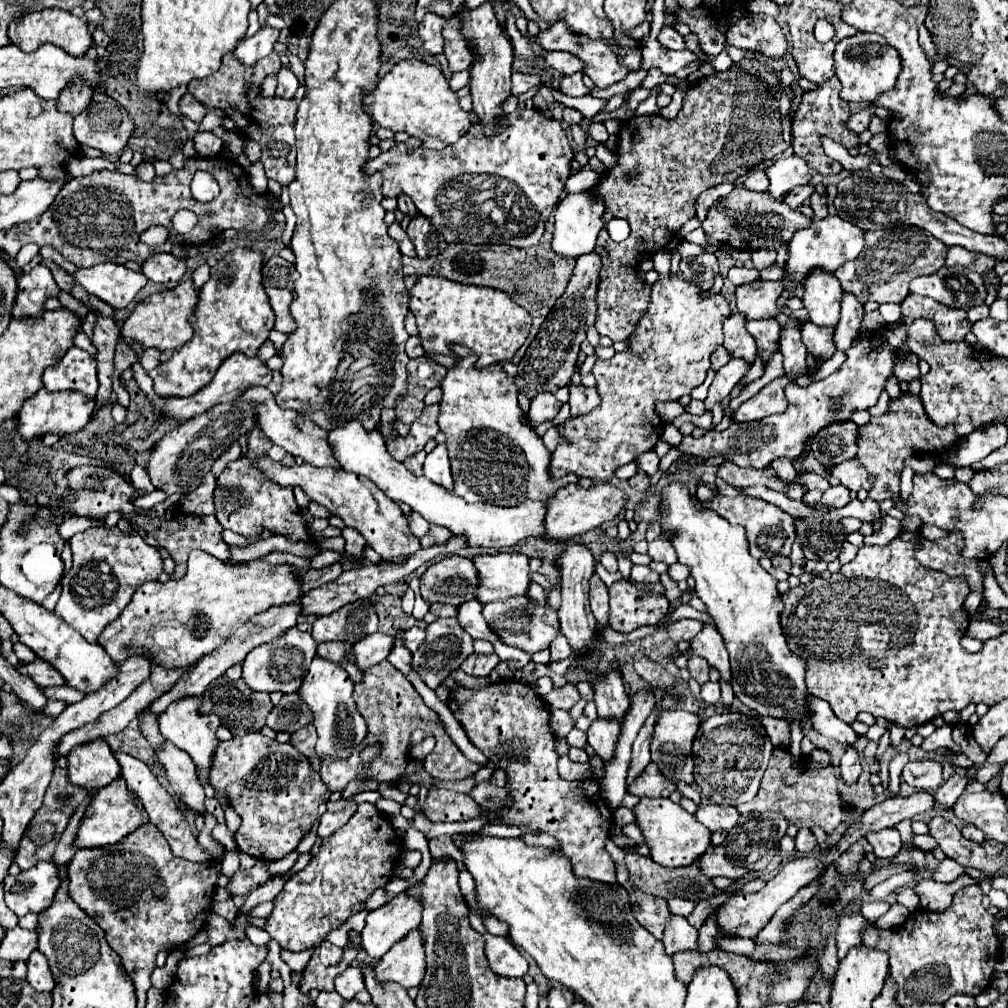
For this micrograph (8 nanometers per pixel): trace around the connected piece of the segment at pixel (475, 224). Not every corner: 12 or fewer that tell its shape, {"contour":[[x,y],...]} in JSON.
{"contour":[[515,111],[367,163],[447,243],[529,249],[561,201],[559,121]]}

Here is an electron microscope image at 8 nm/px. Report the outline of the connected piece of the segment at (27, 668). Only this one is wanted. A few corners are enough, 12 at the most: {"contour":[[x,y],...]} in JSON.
{"contour":[[43,661],[17,667],[39,687],[59,687],[65,679]]}

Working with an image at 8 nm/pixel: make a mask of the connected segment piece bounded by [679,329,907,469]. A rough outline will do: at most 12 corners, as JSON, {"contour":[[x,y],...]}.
{"contour":[[903,331],[855,341],[827,379],[788,384],[789,407],[731,423],[681,453],[765,469],[807,435],[875,405]]}

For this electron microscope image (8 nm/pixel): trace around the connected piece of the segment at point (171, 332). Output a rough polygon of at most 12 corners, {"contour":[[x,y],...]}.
{"contour":[[193,279],[135,305],[121,335],[145,349],[193,337]]}

